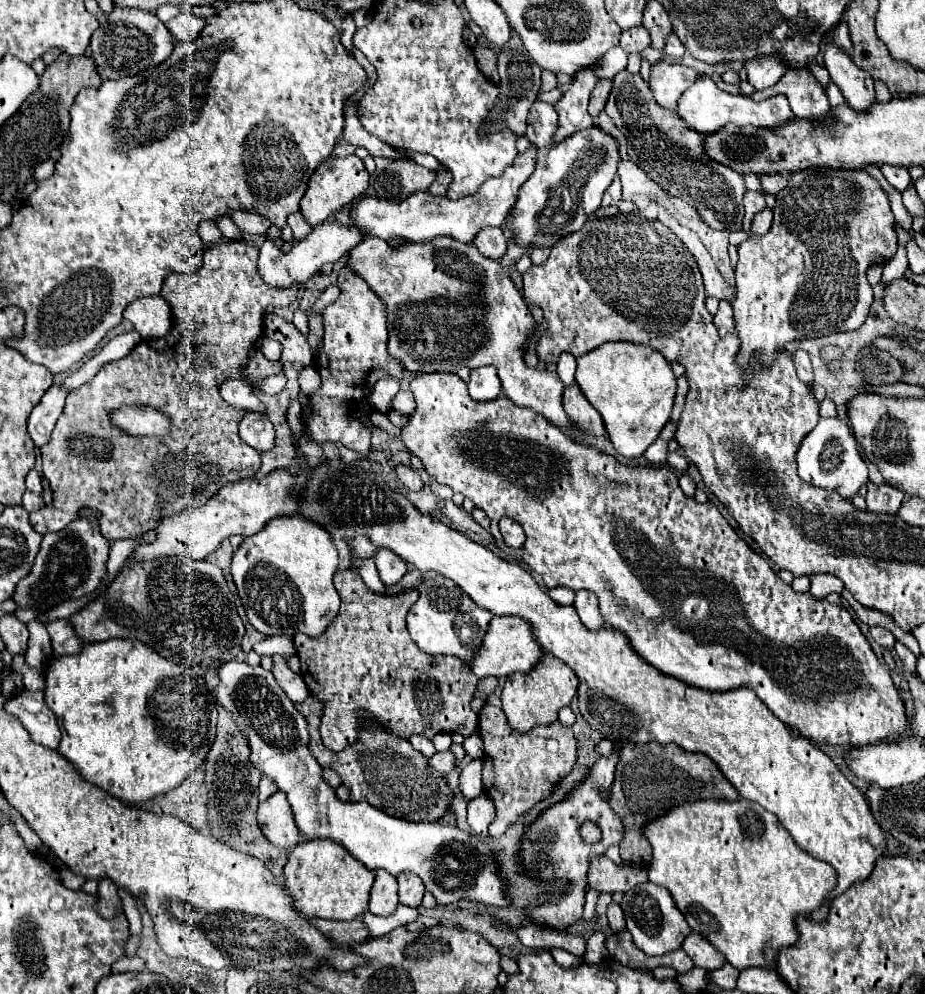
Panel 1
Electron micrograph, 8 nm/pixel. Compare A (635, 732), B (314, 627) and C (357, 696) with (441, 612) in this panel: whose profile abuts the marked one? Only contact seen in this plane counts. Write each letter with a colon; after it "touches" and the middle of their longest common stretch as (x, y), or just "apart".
A: touches (462, 590)
B: apart
C: touches (409, 632)

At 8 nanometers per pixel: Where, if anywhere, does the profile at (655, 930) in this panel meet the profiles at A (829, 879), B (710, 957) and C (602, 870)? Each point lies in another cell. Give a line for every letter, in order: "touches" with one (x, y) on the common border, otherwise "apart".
A: touches (672, 900)
B: touches (685, 938)
C: touches (634, 885)

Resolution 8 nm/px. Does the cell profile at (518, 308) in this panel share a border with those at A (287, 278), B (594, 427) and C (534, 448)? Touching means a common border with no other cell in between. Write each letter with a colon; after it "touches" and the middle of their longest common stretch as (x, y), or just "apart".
A: touches (356, 245)
B: touches (567, 414)
C: touches (532, 410)

